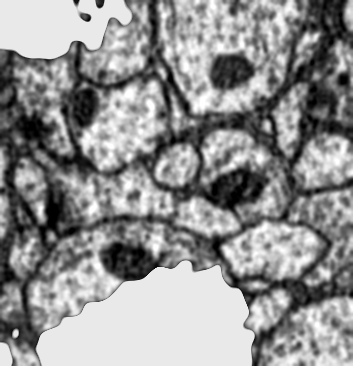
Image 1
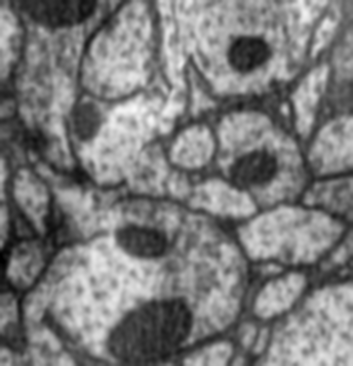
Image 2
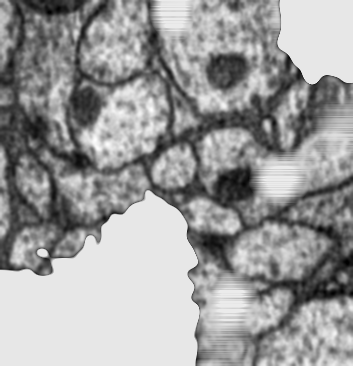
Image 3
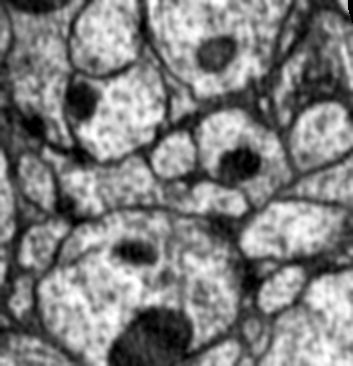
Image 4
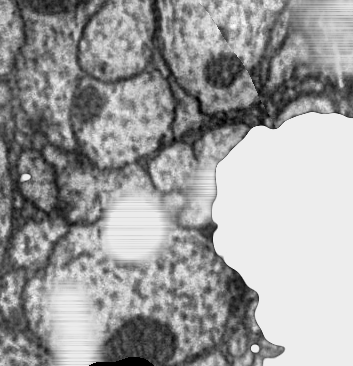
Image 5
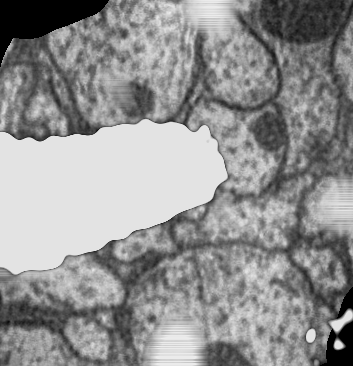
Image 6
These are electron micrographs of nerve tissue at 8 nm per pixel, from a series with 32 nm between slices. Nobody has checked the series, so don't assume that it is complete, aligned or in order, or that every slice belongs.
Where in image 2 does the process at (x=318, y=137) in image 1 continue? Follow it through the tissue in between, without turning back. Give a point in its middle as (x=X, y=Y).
(x=345, y=145)

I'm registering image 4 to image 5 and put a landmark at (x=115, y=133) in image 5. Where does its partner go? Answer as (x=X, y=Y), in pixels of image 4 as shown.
(x=112, y=127)

